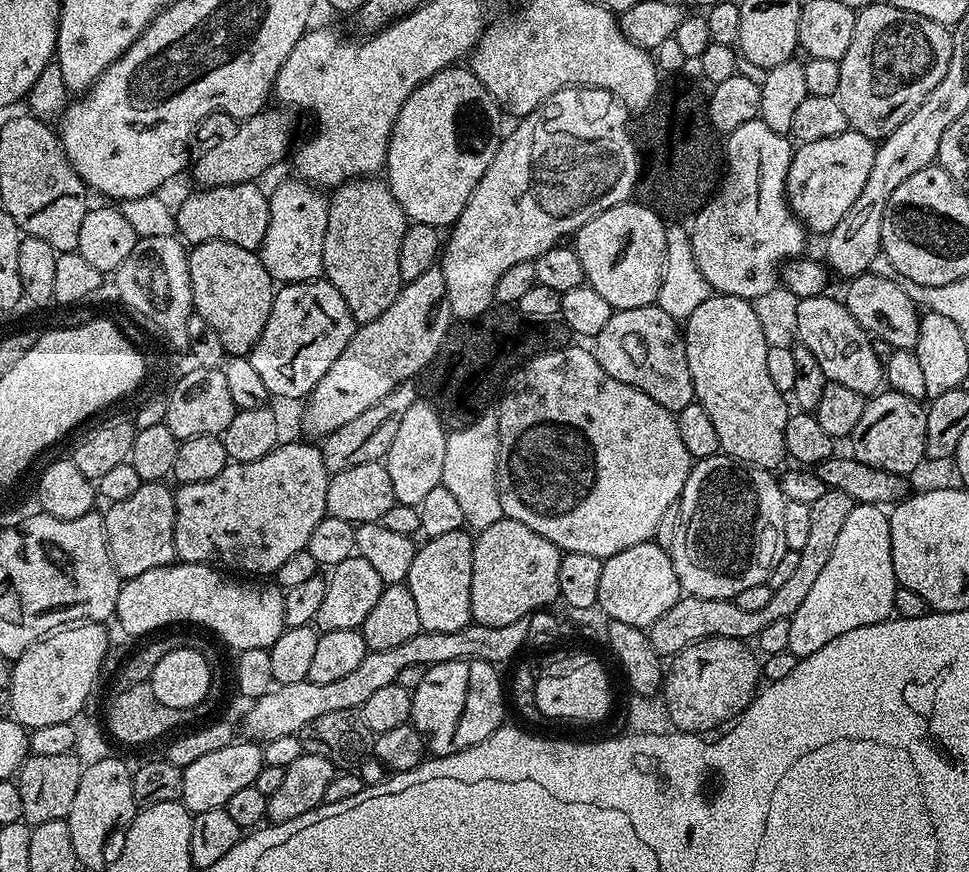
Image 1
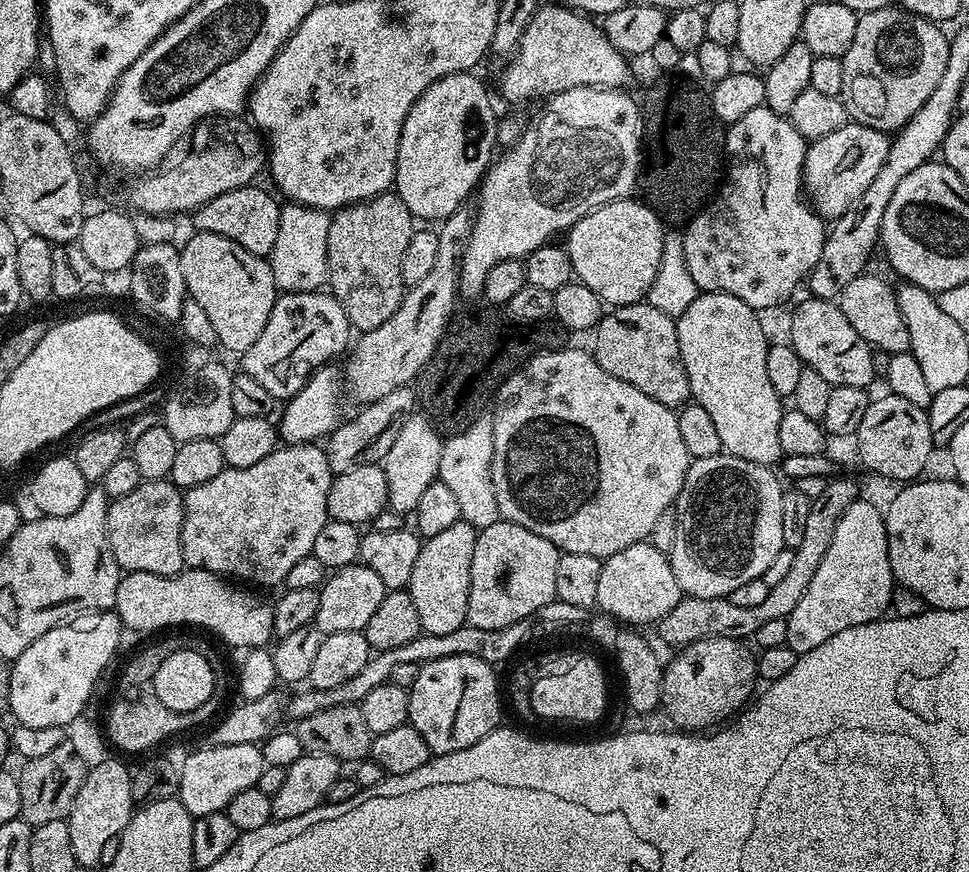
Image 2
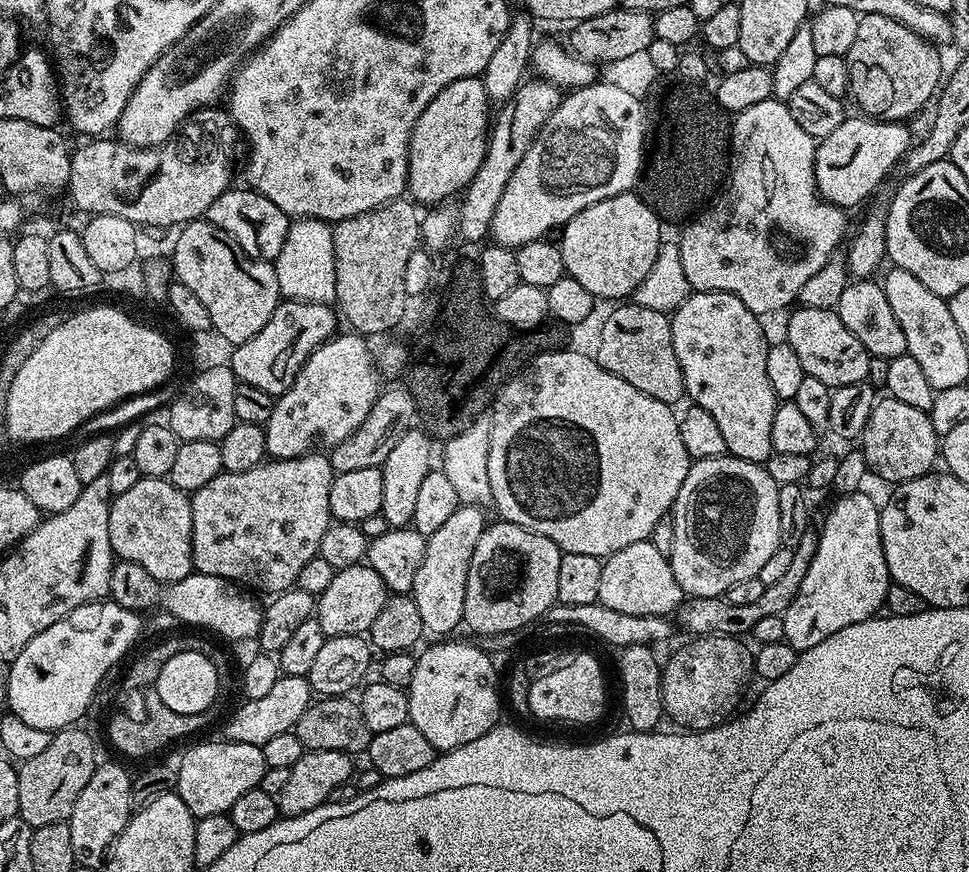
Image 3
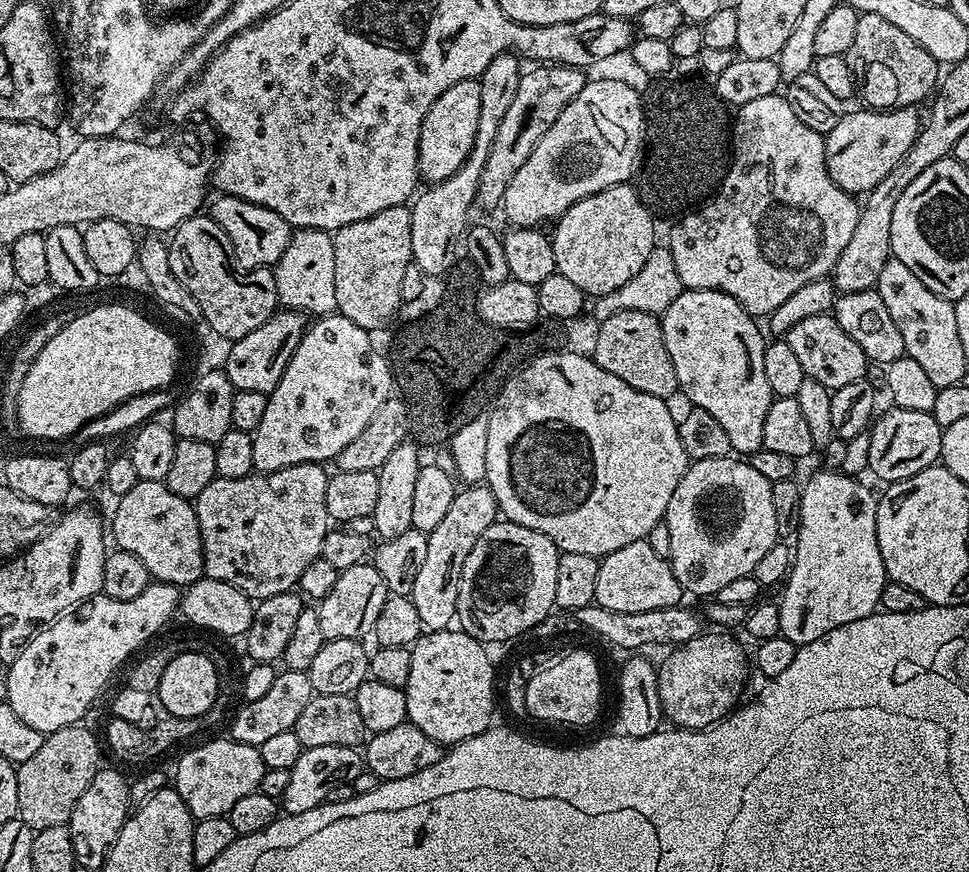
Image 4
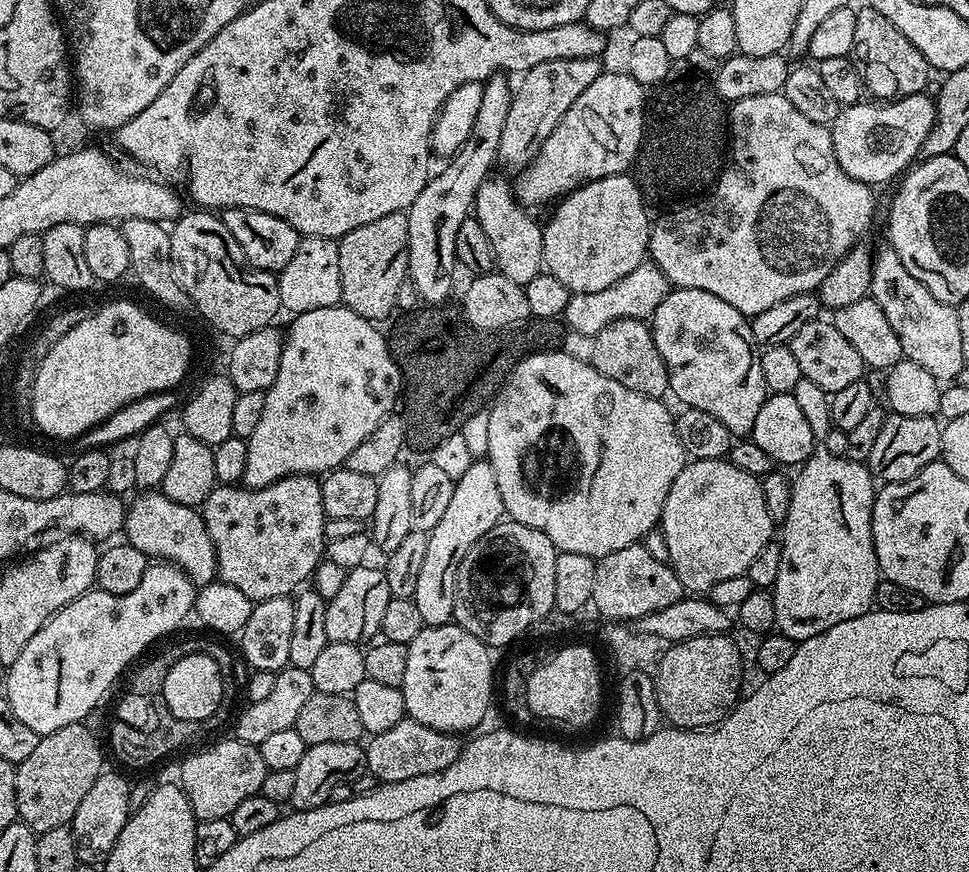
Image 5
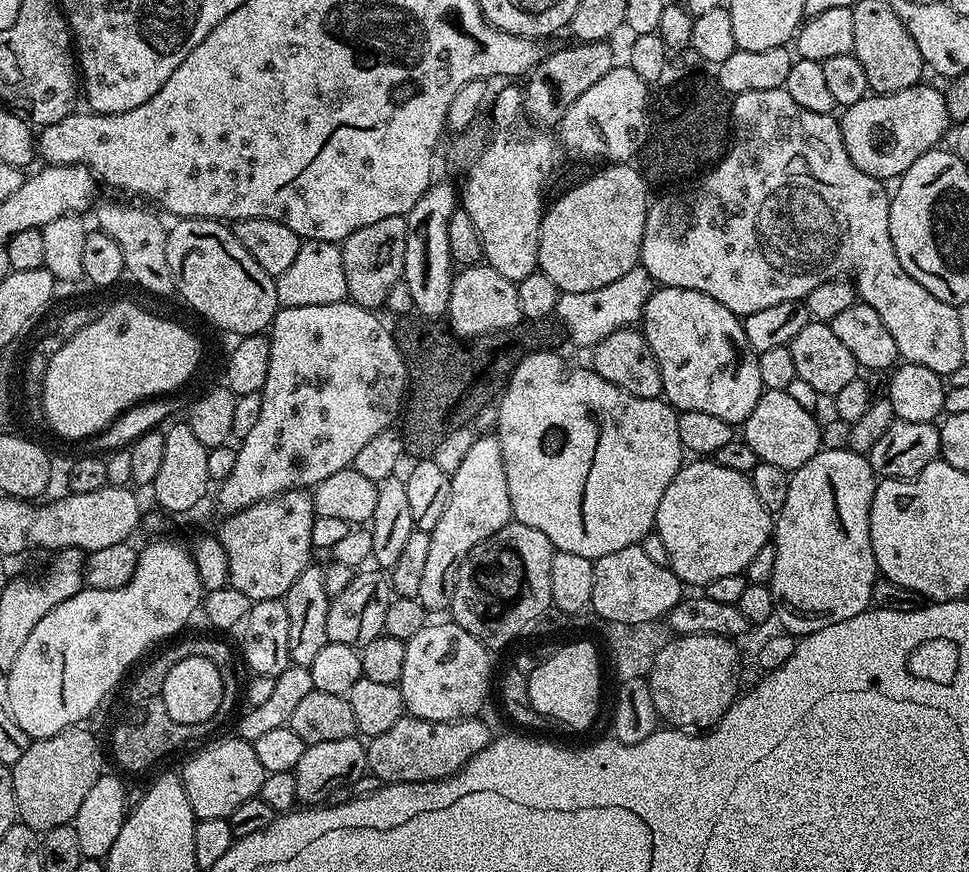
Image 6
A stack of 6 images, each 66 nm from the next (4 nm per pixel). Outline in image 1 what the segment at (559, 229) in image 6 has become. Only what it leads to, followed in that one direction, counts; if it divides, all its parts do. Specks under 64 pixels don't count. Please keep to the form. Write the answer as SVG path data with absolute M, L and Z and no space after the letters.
M625 202L614 206L610 210L602 210L602 214L590 218L590 222L586 222L575 232L574 247L578 254L578 262L582 262L582 270L584 271L587 287L598 290L598 294L602 294L602 298L606 298L606 302L610 302L610 306L613 310L634 310L638 306L650 306L656 303L658 290L662 286L664 267L666 266L666 224L662 217L654 210L650 210L646 205L639 202Z

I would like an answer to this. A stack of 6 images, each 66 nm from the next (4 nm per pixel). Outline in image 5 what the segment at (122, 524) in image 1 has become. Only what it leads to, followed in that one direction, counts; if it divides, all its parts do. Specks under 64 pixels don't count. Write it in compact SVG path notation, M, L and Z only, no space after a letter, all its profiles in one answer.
M144 490L139 495L124 513L123 539L142 550L146 558L181 568L194 586L213 583L217 579L216 555L203 515L196 508L166 498L159 490Z

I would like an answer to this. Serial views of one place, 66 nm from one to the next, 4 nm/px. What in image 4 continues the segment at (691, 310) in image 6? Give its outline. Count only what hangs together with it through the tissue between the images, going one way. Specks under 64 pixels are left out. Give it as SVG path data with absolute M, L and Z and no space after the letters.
M690 288L680 292L678 298L666 306L659 321L666 351L670 353L670 362L674 362L674 374L678 374L679 395L684 395L691 407L706 410L706 414L710 414L722 425L722 430L726 430L726 435L730 437L733 453L751 454L763 449L762 429L774 397L770 382L766 382L766 369L762 366L766 336L762 328L760 333L756 325L759 323L752 313L747 312L737 300L730 298L730 294Z

